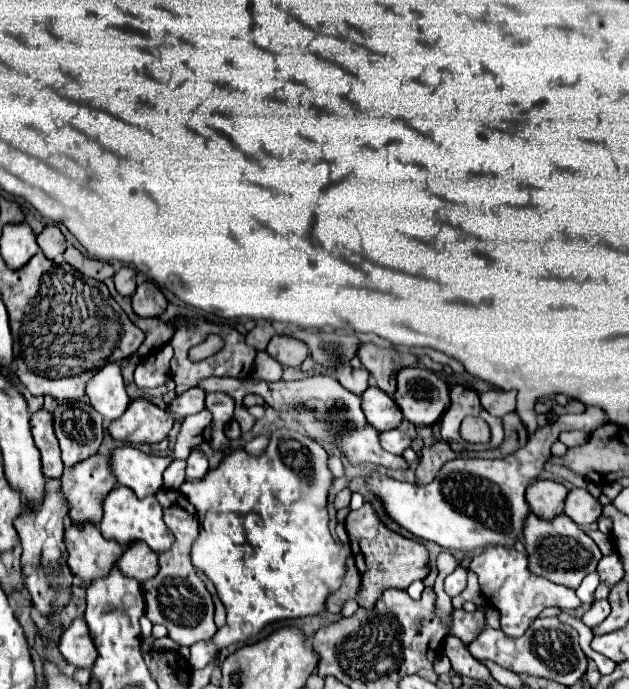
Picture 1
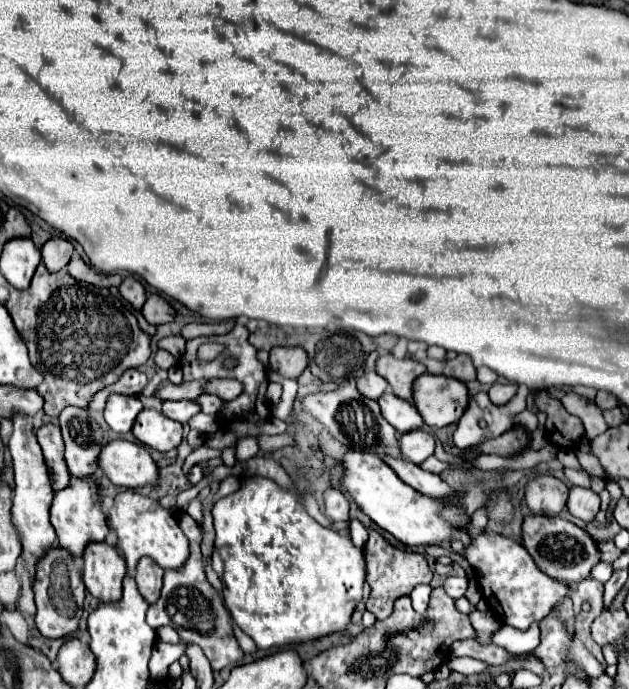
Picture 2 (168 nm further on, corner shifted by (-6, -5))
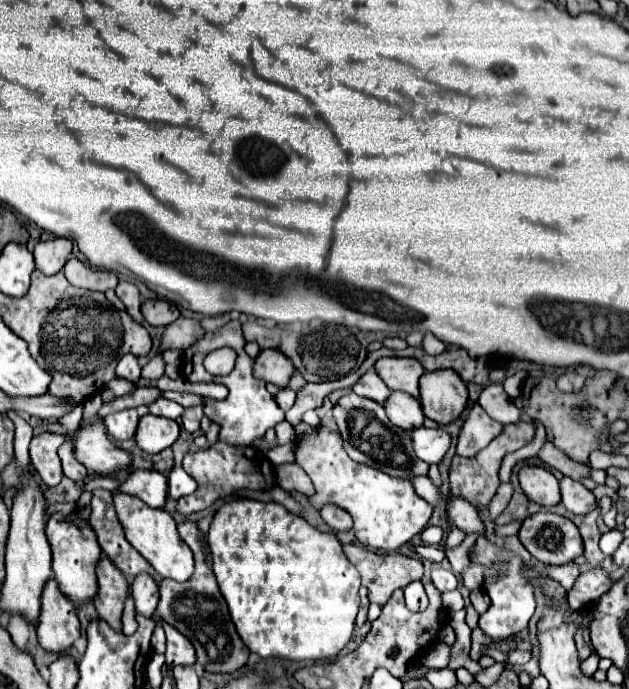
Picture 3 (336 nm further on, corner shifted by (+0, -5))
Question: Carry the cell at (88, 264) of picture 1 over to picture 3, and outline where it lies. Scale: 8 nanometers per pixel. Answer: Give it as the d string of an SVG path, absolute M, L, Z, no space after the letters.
M71 257L65 265L65 277L69 279L71 285L91 289L91 291L107 291L117 287L117 277L109 271L99 271L85 267L77 257Z

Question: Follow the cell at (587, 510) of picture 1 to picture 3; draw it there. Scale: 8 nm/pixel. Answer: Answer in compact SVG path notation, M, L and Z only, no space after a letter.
M563 477L561 481L561 497L567 511L575 515L587 515L593 509L597 509L595 495L589 489L585 489L579 481L573 481L569 477Z

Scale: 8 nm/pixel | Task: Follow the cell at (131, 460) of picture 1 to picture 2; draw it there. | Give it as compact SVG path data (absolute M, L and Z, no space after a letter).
M115 439L103 445L97 467L113 485L121 487L155 487L159 473L149 451L141 443Z

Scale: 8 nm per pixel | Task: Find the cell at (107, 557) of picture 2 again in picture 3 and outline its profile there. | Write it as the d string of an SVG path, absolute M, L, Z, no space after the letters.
M101 555L97 563L97 583L99 593L95 595L93 603L101 619L105 619L113 629L121 629L121 613L123 613L123 601L127 595L127 581L123 573L111 565L113 561L105 555Z

